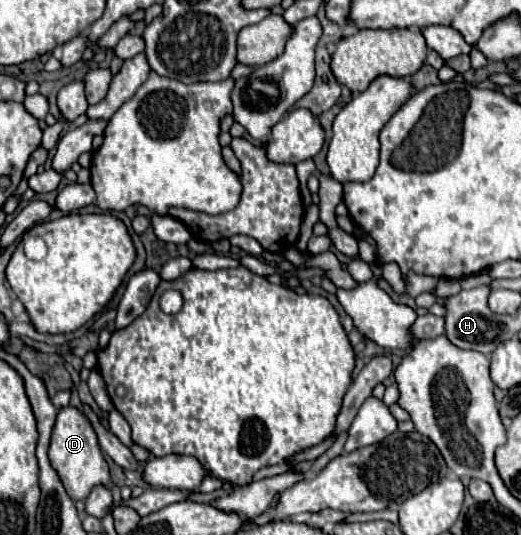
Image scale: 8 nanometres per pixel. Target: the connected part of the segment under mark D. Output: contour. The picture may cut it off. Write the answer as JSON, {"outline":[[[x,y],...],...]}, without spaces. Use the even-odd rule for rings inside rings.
{"outline":[[[74,407],[60,409],[60,413],[56,417],[56,425],[52,429],[52,437],[50,437],[48,459],[50,459],[50,465],[58,473],[60,481],[72,501],[86,499],[86,495],[98,483],[111,482],[110,475],[108,475],[108,463],[102,457],[96,433],[94,433],[92,425],[88,423],[88,419],[84,417],[84,413]]]}

